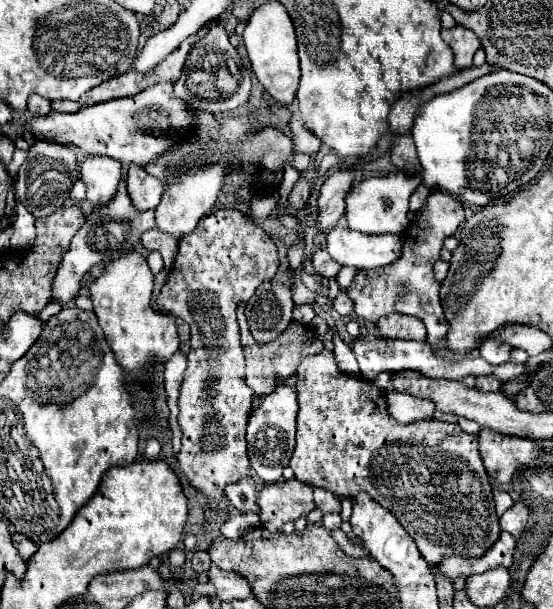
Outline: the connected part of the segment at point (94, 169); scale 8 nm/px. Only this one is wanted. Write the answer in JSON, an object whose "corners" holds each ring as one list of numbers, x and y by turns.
{"corners":[[88,157,80,165,80,177,88,189,86,199,94,207,108,205,124,179,120,163,110,157]]}

